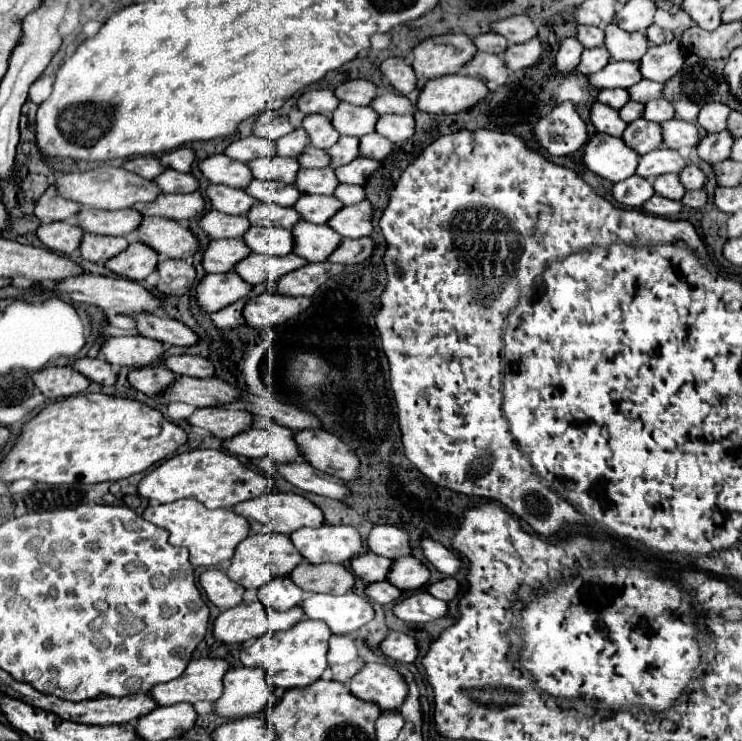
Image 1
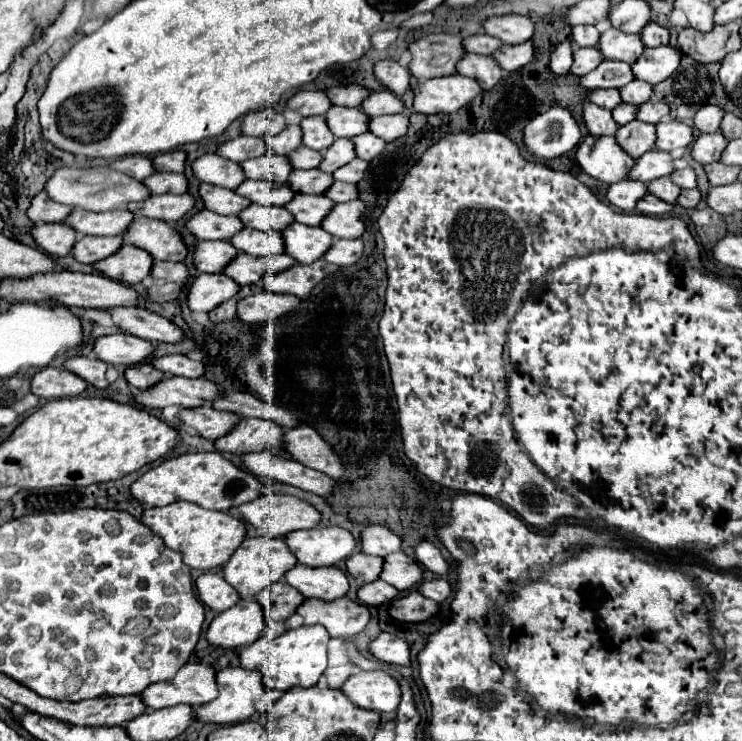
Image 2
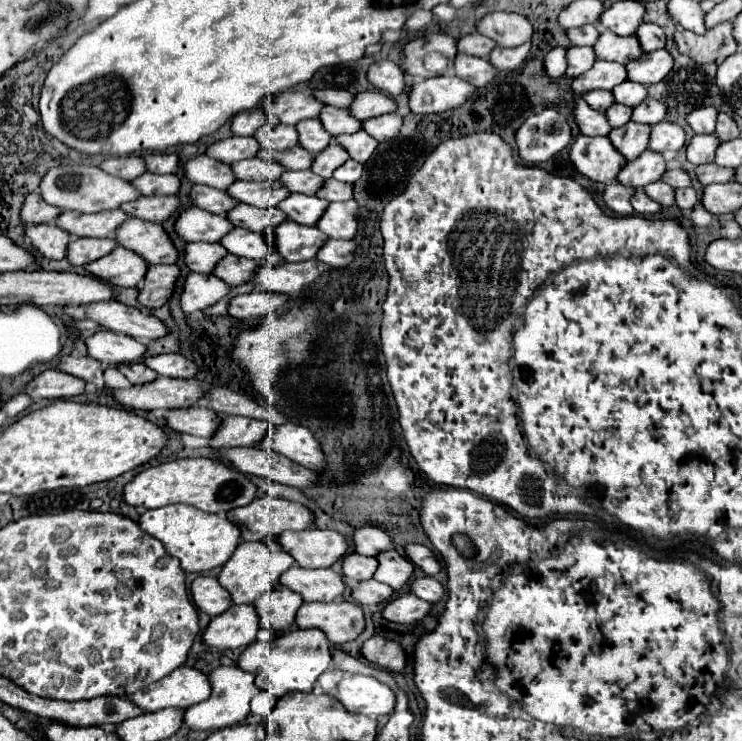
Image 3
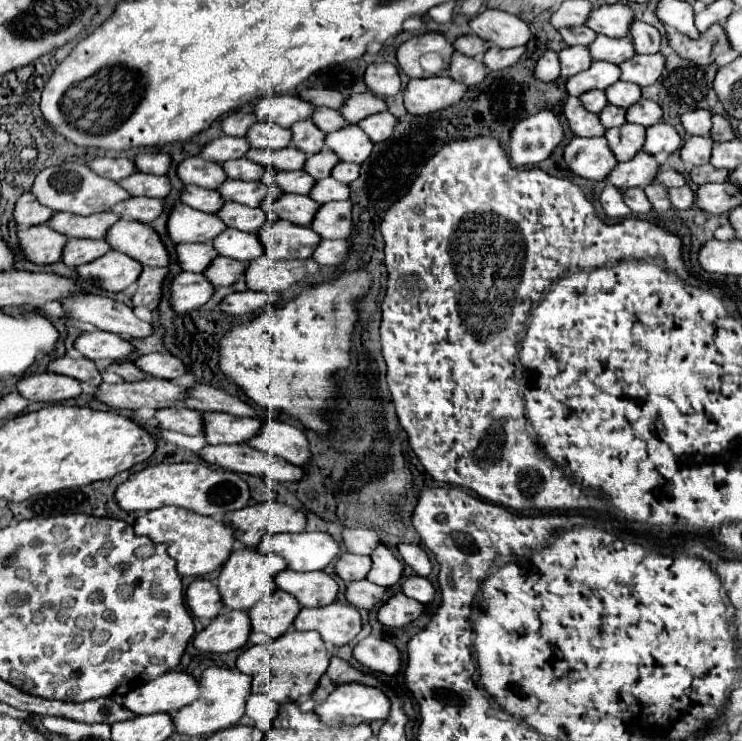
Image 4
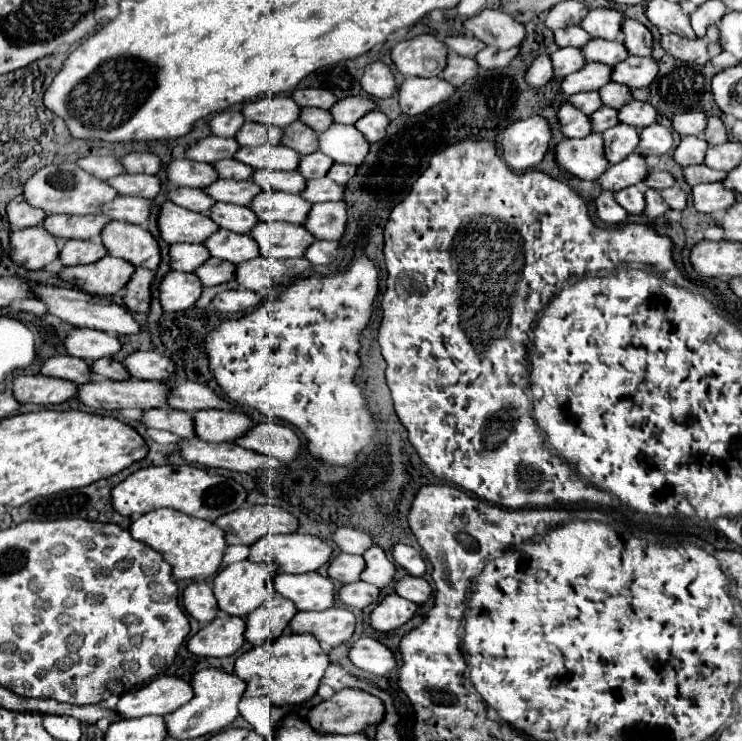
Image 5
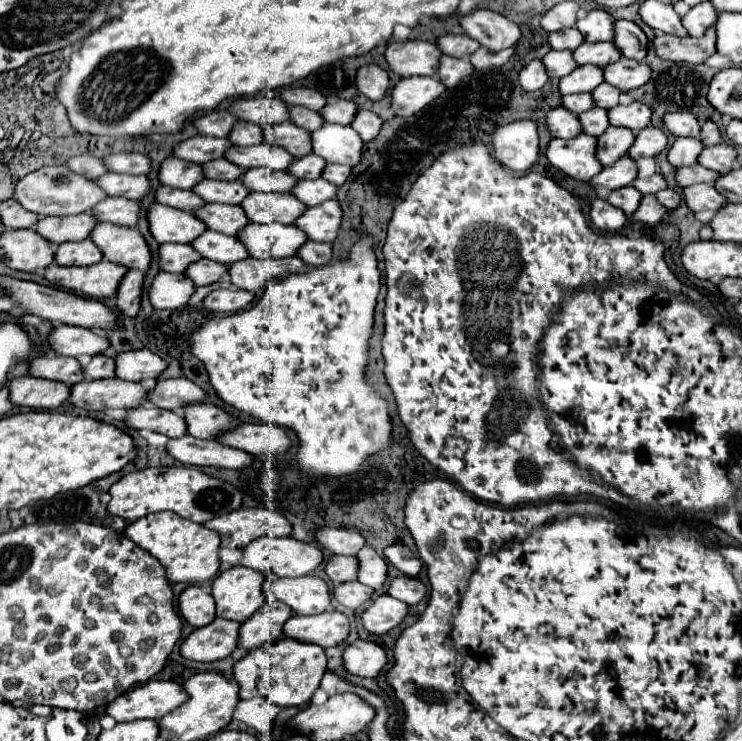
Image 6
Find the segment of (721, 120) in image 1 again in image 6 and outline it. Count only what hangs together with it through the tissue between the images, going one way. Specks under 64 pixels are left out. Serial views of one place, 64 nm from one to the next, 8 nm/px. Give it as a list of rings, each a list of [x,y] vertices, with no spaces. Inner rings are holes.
[[[690,112],[666,114],[664,116],[664,126],[674,136],[692,136],[692,138],[698,138],[698,134],[700,134],[700,122]]]

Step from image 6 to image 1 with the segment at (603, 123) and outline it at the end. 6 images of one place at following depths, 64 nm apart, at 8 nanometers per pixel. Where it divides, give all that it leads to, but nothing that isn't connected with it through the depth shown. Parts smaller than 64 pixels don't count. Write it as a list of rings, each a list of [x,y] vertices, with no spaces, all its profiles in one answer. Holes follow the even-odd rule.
[[[628,102],[618,110],[618,116],[624,122],[632,122],[636,118],[640,118],[640,112],[644,112],[644,104],[636,104],[636,102]]]

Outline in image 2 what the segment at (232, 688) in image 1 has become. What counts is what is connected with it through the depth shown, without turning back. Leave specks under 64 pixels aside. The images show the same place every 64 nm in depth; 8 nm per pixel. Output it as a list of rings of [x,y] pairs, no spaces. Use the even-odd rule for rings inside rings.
[[[222,668],[216,674],[218,698],[194,708],[194,720],[204,724],[238,724],[254,714],[254,700],[264,694],[264,684],[260,684],[260,672],[236,668]]]

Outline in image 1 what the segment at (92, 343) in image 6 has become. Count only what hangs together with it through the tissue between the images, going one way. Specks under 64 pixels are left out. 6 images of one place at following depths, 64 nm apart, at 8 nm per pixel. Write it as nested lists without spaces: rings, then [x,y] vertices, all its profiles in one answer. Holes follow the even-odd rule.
[[[118,336],[106,338],[100,348],[100,354],[112,366],[128,366],[142,368],[160,360],[164,346],[158,340],[150,340],[144,336]]]

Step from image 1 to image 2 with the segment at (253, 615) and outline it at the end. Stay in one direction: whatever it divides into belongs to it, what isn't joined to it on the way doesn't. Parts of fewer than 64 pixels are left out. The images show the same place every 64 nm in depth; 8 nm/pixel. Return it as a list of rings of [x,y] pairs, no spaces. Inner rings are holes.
[[[240,600],[212,620],[206,640],[212,646],[238,648],[258,640],[265,627],[260,604],[256,604],[256,600]]]

